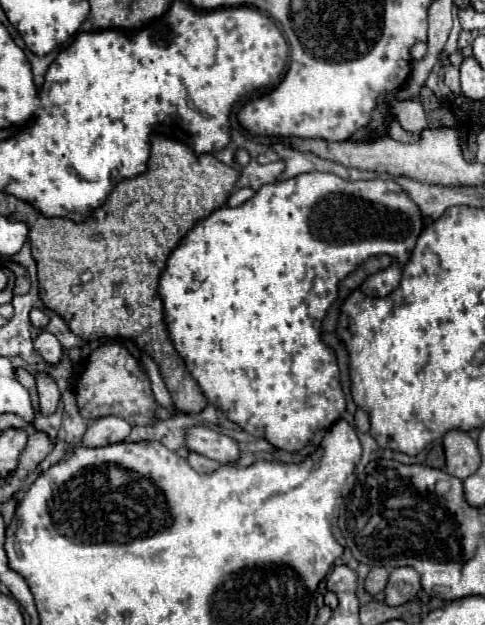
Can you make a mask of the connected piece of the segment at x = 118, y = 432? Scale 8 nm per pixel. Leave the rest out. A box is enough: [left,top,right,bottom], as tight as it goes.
[81,416,131,448]

